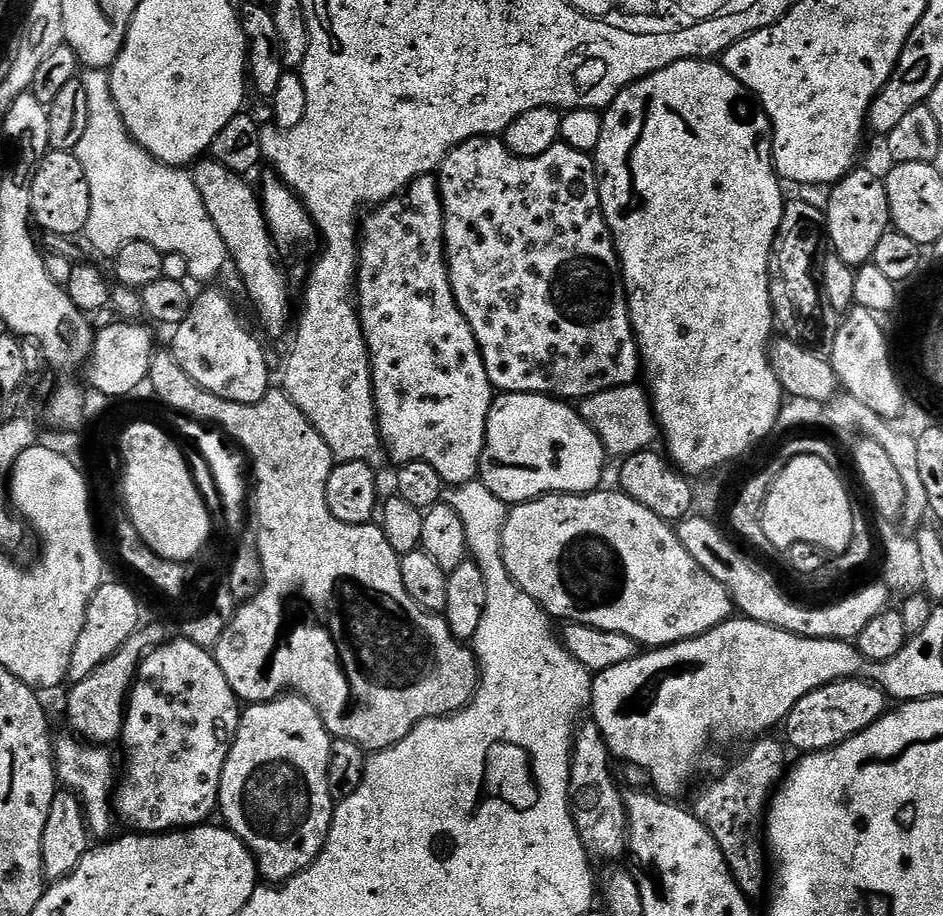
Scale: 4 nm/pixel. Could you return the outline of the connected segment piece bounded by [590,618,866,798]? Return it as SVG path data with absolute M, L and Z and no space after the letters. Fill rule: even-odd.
M729 618L706 634L638 654L622 666L595 673L592 681L591 723L602 730L609 753L648 775L655 791L664 798L680 798L696 776L696 763L711 740L728 744L731 740L763 737L772 727L783 725L790 710L803 696L835 680L851 680L865 675L866 661L855 643L847 640L815 640L766 626L747 618Z

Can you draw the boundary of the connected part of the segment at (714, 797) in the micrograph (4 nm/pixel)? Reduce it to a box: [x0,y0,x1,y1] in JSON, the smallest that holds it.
[694,738,786,898]

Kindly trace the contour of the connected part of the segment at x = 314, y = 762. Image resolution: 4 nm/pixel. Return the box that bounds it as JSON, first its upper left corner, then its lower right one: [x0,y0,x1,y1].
[218,694,334,886]

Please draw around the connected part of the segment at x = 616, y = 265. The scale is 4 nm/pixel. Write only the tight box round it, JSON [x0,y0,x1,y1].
[439,136,642,402]

